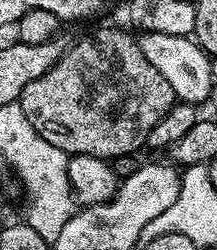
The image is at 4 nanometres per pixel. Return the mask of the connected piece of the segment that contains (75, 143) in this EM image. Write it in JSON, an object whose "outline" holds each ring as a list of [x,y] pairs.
{"outline":[[[99,29],[96,33],[85,34],[80,41],[73,42],[68,49],[66,46],[60,52],[57,63],[52,69],[45,71],[45,75],[41,75],[41,79],[33,79],[33,83],[29,83],[29,87],[25,87],[25,91],[21,91],[17,109],[18,112],[25,115],[25,119],[29,119],[29,123],[33,123],[33,131],[37,131],[37,135],[41,135],[41,139],[53,143],[53,147],[61,147],[61,151],[65,151],[68,155],[93,155],[112,159],[111,157],[127,157],[130,153],[137,152],[139,148],[142,150],[149,139],[149,131],[153,131],[153,126],[164,117],[165,111],[172,109],[176,103],[177,98],[173,87],[169,87],[165,75],[161,75],[161,71],[157,71],[157,67],[153,67],[153,63],[149,63],[149,59],[145,59],[145,55],[141,55],[141,47],[134,36],[130,37],[123,29]]]}

